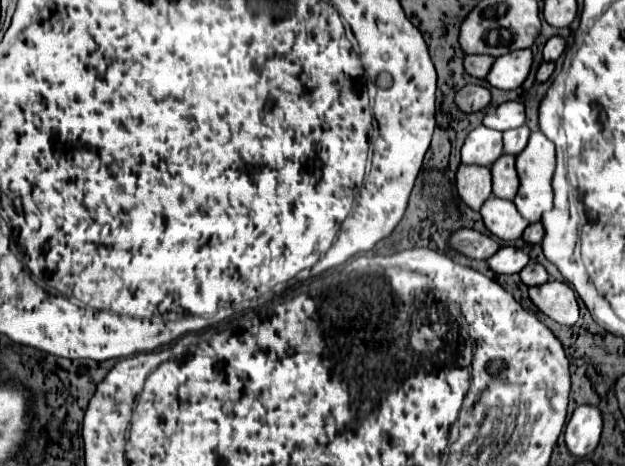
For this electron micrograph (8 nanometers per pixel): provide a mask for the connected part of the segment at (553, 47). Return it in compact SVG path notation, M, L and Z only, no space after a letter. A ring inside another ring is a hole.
M552 37L552 39L548 39L548 43L544 45L544 51L542 51L544 61L556 61L556 59L562 55L564 45L566 45L566 41L564 41L562 37Z

